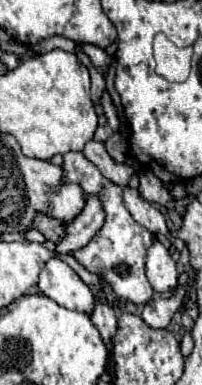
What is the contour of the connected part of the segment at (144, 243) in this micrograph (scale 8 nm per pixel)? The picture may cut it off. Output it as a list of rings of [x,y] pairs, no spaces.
[[[65,153],[63,155],[63,177],[61,183],[77,183],[83,189],[83,197],[97,197],[101,201],[101,207],[105,211],[105,221],[101,225],[101,229],[91,237],[91,241],[73,251],[73,257],[89,271],[89,273],[101,273],[103,281],[107,281],[111,285],[111,289],[115,291],[117,297],[133,303],[133,305],[145,305],[151,295],[153,289],[147,281],[145,275],[145,255],[147,249],[155,243],[155,233],[147,231],[143,225],[139,225],[131,213],[127,211],[127,207],[123,205],[123,187],[115,185],[113,181],[109,181],[107,177],[103,177],[99,173],[99,169],[83,155],[83,153]]]

